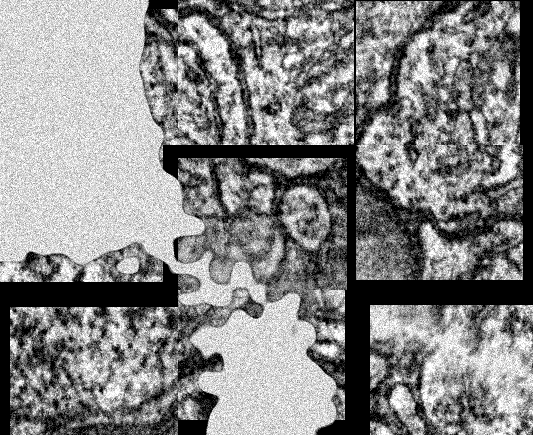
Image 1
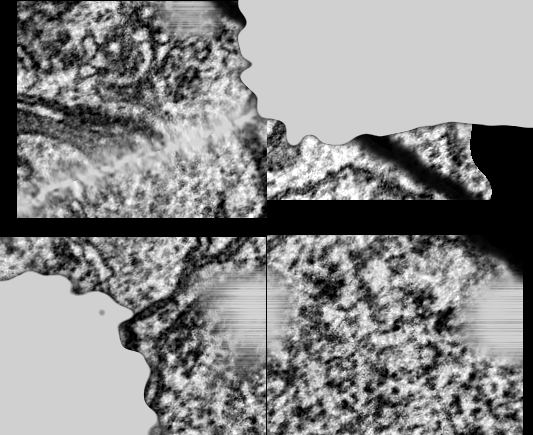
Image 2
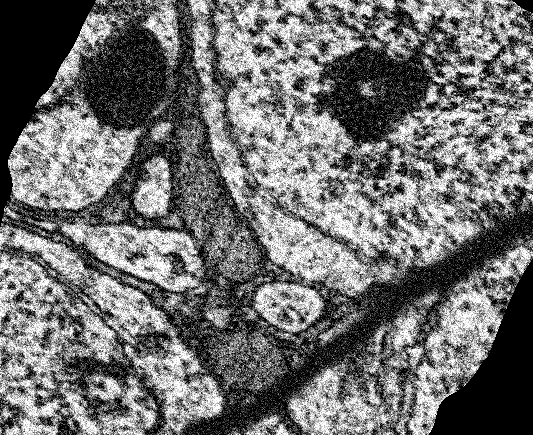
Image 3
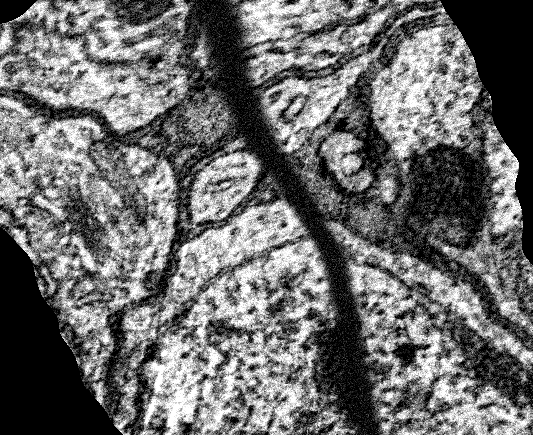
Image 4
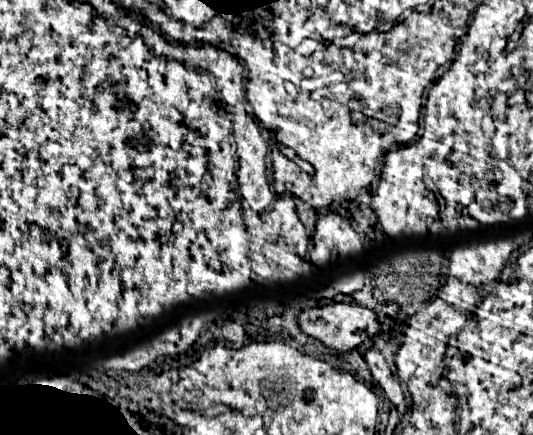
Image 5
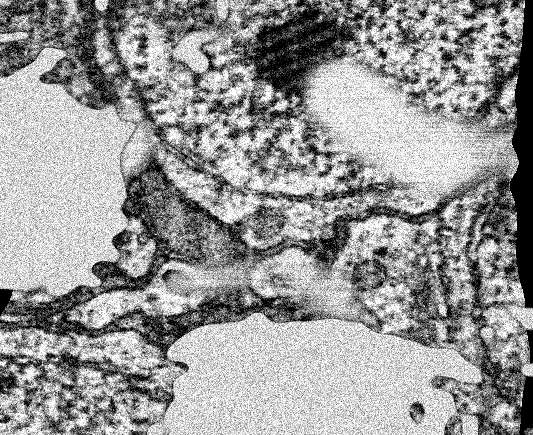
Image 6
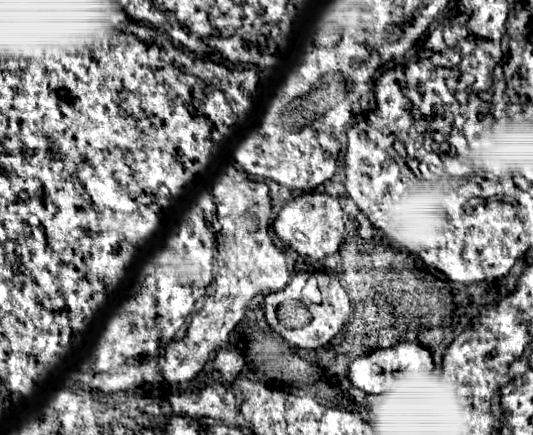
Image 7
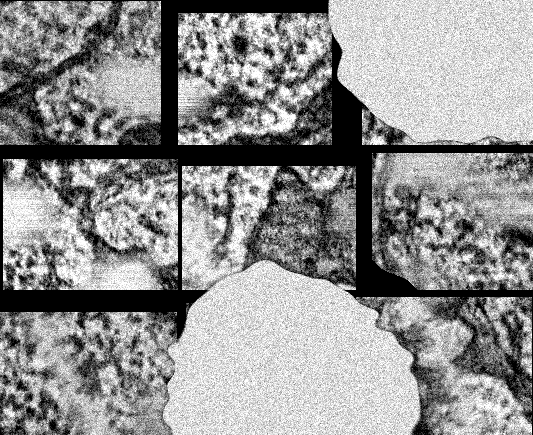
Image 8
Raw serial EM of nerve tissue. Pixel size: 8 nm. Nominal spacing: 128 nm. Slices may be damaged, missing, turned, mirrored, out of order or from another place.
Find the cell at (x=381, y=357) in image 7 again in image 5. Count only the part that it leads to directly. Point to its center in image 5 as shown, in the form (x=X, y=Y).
(x=343, y=326)

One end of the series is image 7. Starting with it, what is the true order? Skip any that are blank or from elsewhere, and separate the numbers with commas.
7, 2, 5, 1, 6, 3, 4, 8

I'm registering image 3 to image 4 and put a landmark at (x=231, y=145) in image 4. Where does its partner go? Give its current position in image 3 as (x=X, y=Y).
(x=274, y=335)

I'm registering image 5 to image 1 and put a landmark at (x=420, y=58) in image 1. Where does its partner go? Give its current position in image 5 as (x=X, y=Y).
(x=449, y=83)

